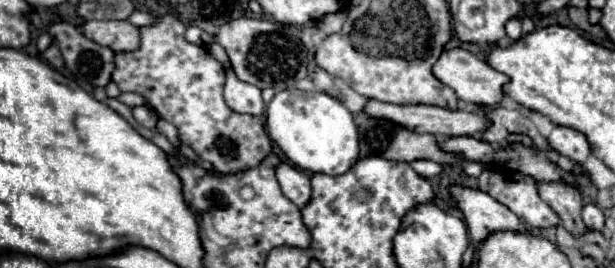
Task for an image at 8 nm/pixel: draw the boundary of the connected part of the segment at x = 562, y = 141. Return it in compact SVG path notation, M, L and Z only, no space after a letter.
M556 126L546 140L548 140L548 146L552 150L556 150L558 154L562 154L578 164L590 156L588 140L578 130L572 130L566 126Z

